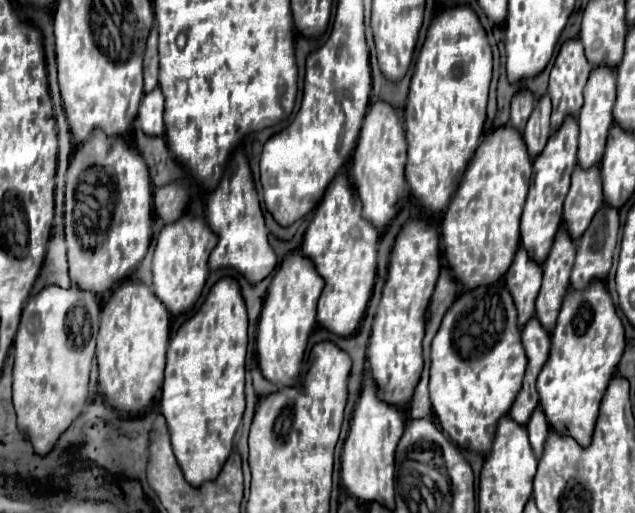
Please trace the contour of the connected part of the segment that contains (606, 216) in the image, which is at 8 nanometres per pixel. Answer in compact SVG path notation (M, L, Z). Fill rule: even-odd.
M603 204L593 216L587 232L577 242L577 258L571 272L571 284L583 290L591 280L609 274L619 236L619 212Z

